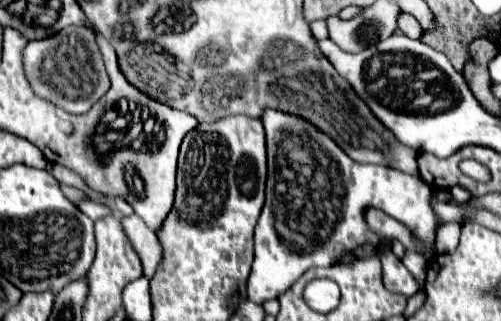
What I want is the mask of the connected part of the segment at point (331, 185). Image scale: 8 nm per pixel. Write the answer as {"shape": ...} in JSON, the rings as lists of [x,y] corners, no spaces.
{"shape":[[[266,109],[262,123],[268,145],[268,181],[266,203],[254,229],[254,263],[248,277],[250,301],[262,303],[266,299],[276,299],[292,287],[304,271],[312,267],[330,267],[366,241],[378,245],[382,237],[372,233],[364,221],[364,211],[368,207],[382,209],[390,217],[408,225],[418,239],[434,243],[436,217],[430,207],[430,185],[426,185],[418,175],[408,175],[384,165],[360,165],[352,161],[328,135],[294,115]]]}

